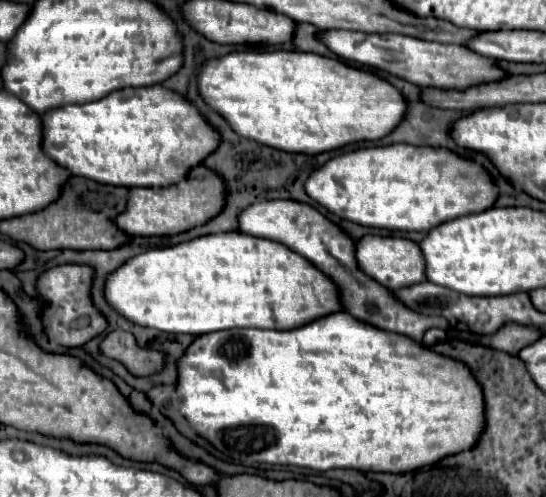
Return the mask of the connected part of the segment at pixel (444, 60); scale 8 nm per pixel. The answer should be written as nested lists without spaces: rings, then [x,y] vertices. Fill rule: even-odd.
[[[327,30],[321,34],[321,40],[339,58],[391,72],[423,88],[469,88],[469,84],[481,84],[481,80],[501,80],[501,76],[507,76],[507,72],[499,68],[497,60],[477,56],[477,52],[469,52],[465,46],[457,44],[425,42],[401,34],[365,34],[353,30]]]

